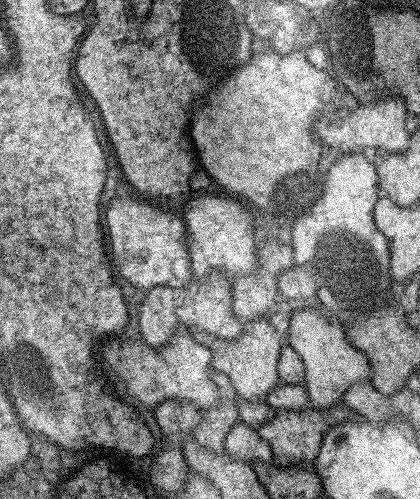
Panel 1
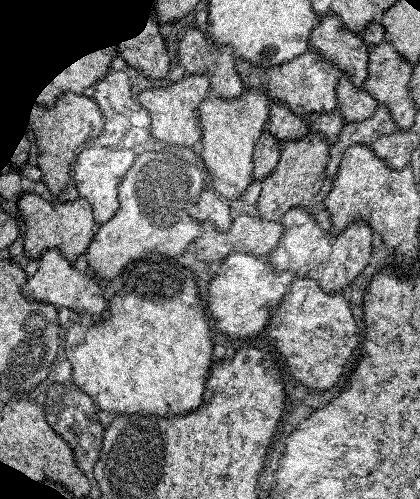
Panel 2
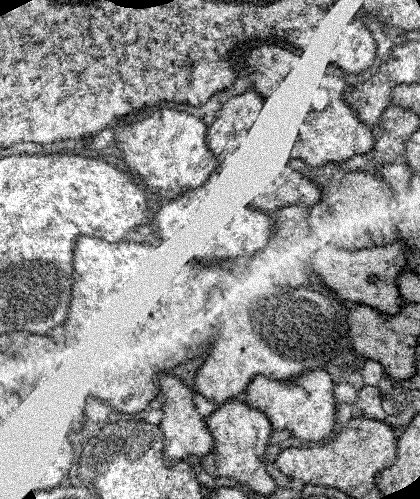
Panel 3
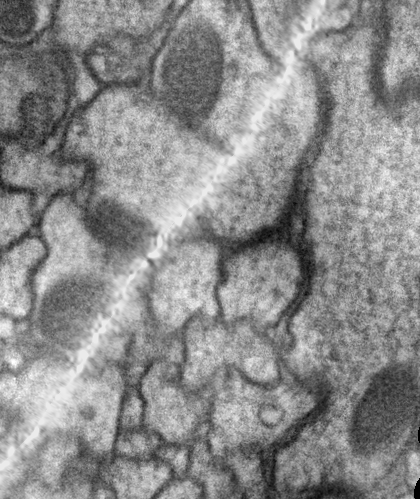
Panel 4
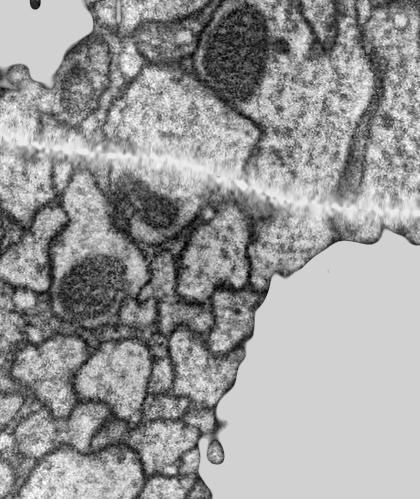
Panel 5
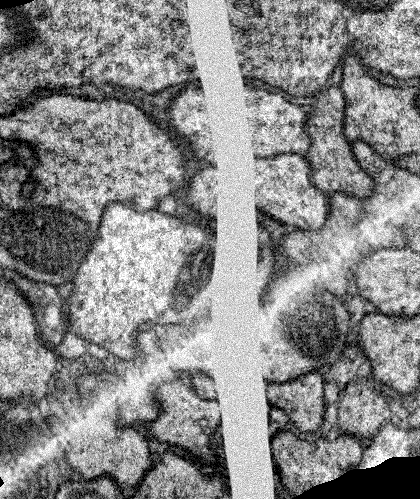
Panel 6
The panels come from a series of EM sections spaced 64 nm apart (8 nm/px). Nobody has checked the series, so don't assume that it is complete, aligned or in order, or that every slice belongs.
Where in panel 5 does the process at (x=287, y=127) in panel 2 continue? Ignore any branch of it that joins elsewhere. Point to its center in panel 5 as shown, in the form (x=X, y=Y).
(x=166, y=407)

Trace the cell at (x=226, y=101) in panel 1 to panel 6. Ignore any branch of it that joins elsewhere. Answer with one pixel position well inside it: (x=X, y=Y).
(x=140, y=269)

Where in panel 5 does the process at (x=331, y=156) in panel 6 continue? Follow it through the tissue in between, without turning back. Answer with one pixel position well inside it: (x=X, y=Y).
(x=237, y=314)

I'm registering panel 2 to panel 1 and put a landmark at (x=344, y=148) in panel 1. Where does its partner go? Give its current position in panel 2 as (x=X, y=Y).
(x=94, y=288)

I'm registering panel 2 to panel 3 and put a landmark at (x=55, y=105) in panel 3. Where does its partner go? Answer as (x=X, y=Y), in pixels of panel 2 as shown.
(x=348, y=447)

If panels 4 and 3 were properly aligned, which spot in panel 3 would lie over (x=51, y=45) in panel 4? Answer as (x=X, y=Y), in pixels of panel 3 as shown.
(x=81, y=469)

